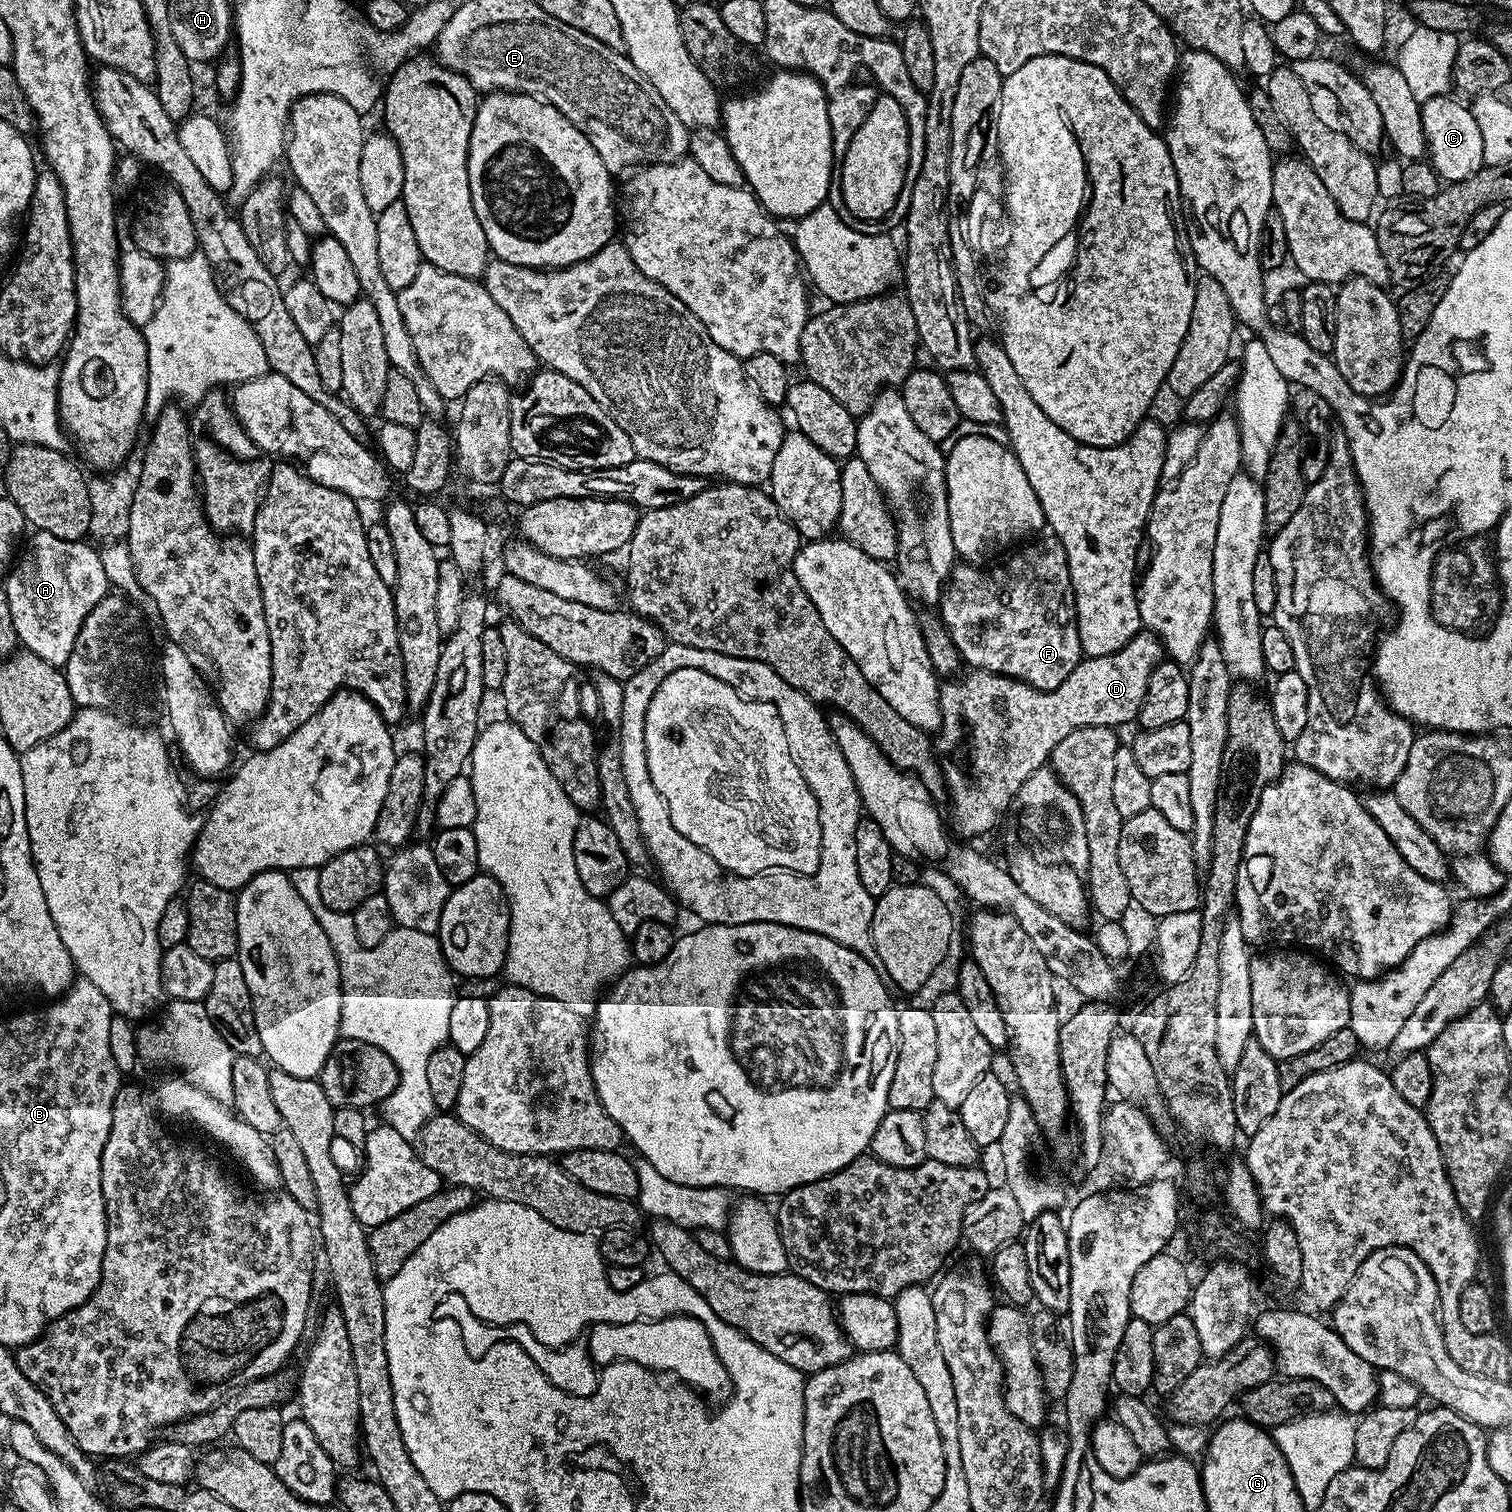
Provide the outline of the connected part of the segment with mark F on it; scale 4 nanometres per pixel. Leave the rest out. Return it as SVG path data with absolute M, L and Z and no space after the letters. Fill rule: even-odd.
M1051 534L1045 536L1045 540L1040 540L1037 544L1032 544L1025 550L1024 564L1020 560L1014 561L1009 572L1004 568L1000 568L991 576L990 573L983 572L983 567L967 562L957 563L952 569L951 576L948 577L947 584L944 586L938 605L938 615L944 627L948 629L954 646L958 646L961 661L969 669L993 672L999 676L1013 676L1015 680L1025 680L1030 686L1049 692L1058 686L1062 686L1062 682L1066 682L1066 678L1070 678L1070 674L1074 674L1074 670L1079 666L1082 659L1082 653L1078 630L1076 629L1076 600L1072 596L1072 579L1070 578L1070 566L1066 562L1066 550L1062 546L1062 542L1056 539L1055 536Z

